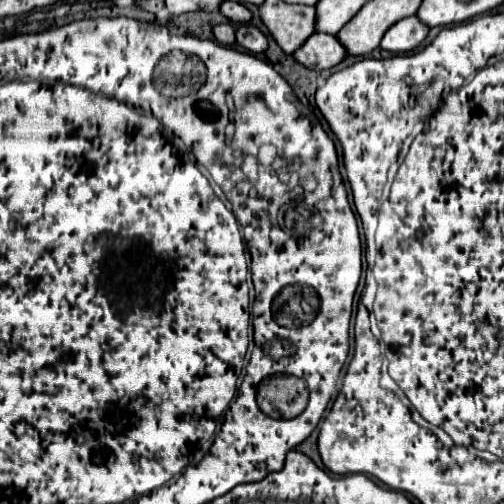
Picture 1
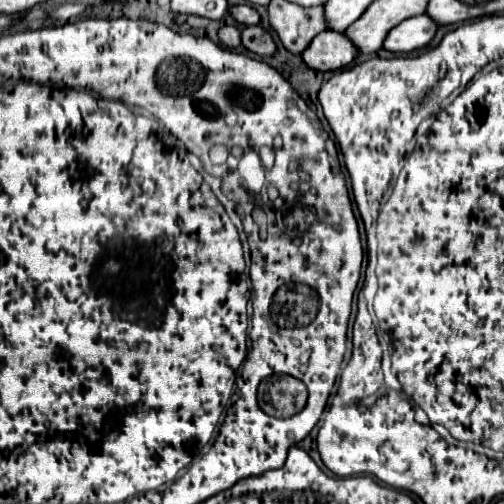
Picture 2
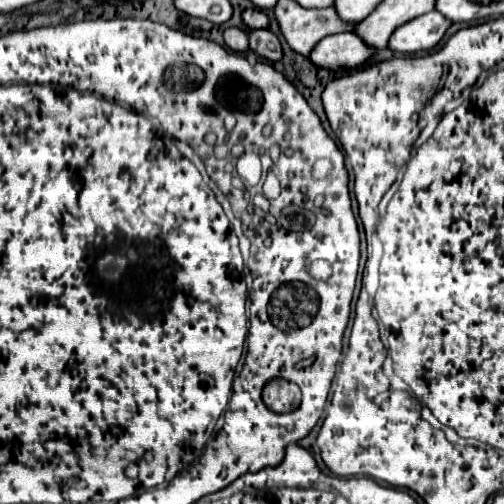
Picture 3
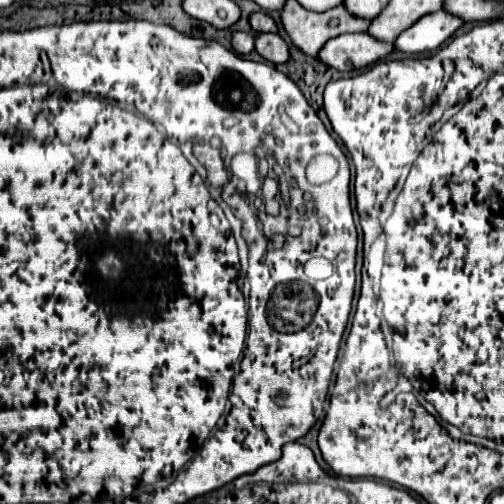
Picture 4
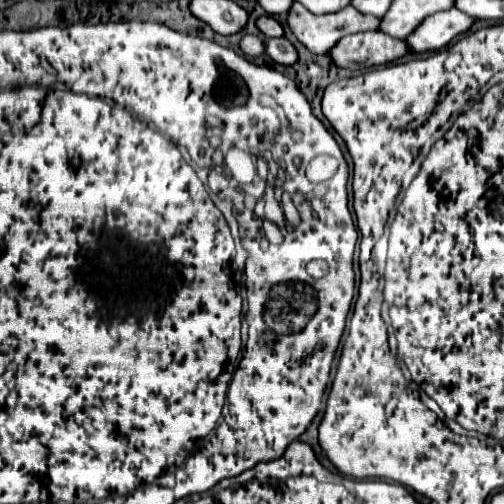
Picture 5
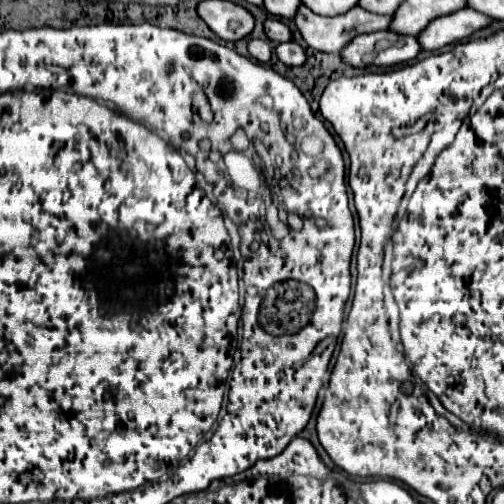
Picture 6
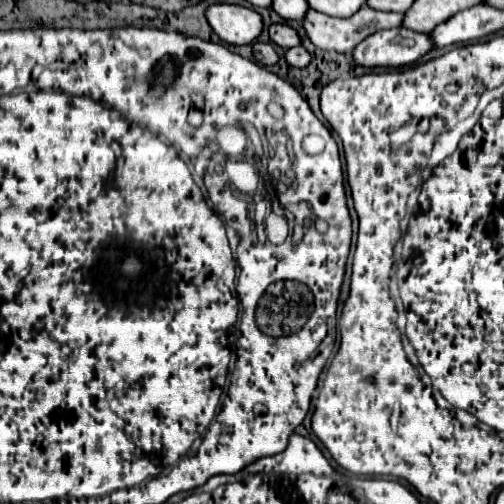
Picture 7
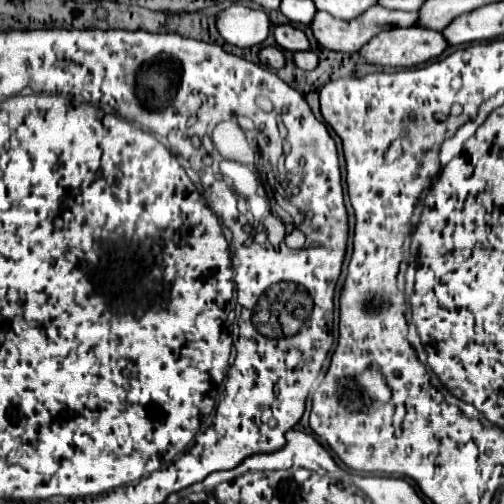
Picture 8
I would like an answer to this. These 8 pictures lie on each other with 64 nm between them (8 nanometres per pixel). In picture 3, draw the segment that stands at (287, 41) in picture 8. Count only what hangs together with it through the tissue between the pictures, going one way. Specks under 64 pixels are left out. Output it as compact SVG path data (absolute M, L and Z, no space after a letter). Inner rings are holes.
M246 8L242 12L242 22L248 28L266 28L268 26L268 16L264 12L260 12L258 8Z

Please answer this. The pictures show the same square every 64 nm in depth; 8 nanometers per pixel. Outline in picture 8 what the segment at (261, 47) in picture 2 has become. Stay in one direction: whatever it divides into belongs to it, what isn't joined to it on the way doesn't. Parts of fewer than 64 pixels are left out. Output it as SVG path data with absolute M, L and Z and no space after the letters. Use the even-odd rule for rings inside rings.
M310 50L294 52L292 56L294 56L296 66L298 66L298 68L302 68L302 70L314 70L314 68L316 68L316 64L318 64L318 56L316 56L314 52L310 52Z

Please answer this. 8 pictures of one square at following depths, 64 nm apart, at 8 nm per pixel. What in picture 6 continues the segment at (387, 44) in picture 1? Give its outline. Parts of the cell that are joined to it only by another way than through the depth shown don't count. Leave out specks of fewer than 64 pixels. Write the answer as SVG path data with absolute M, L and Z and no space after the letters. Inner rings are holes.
M462 8L460 12L452 12L448 16L440 16L440 20L432 20L424 32L418 34L420 48L422 50L440 50L448 44L454 44L462 38L468 38L482 26L490 24L492 18L472 10L472 8Z

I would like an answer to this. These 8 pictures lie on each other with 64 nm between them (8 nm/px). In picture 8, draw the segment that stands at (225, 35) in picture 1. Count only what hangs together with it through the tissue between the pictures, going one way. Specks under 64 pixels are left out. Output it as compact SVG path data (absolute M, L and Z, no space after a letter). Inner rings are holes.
M262 46L258 52L260 64L270 70L280 70L284 66L284 54L276 46Z

